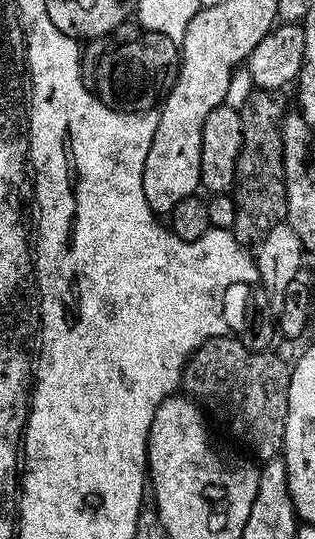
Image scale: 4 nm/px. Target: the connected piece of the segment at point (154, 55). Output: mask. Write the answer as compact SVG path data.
M143 31L132 42L124 42L98 64L93 91L115 112L146 114L174 85L180 67L180 44L165 34Z

